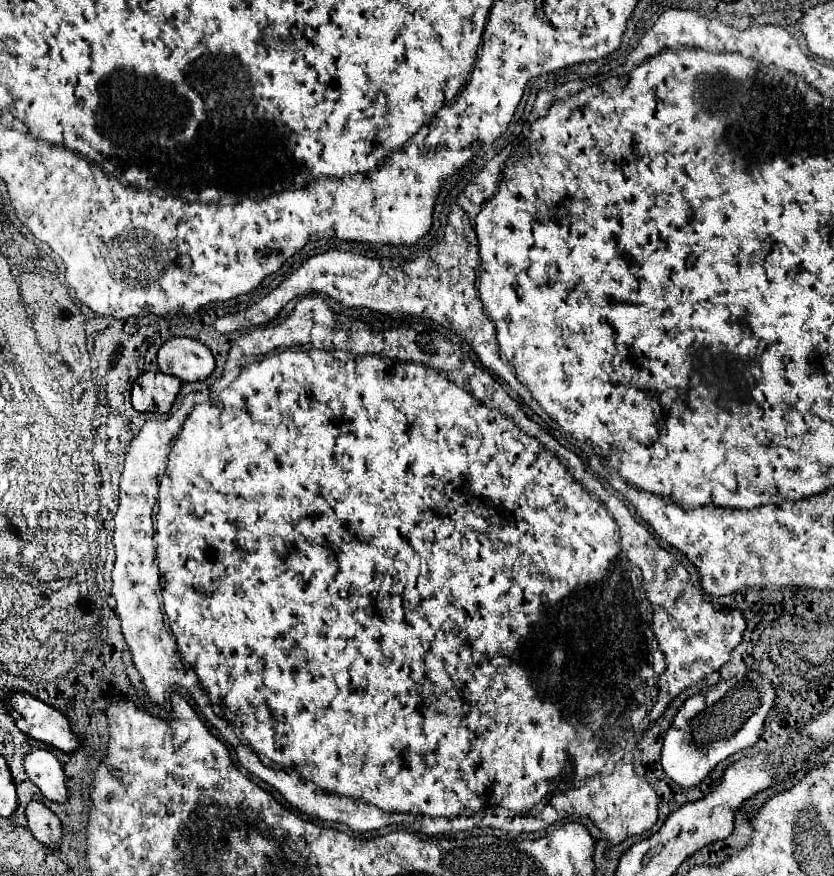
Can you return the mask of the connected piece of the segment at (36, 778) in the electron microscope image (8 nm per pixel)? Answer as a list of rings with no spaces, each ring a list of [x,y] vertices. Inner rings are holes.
[[[33,750],[25,756],[25,772],[45,798],[65,804],[69,800],[61,762],[49,750]]]

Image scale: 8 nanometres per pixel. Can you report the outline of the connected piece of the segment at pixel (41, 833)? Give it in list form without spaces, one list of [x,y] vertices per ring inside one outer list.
[[[31,802],[27,806],[25,814],[27,814],[27,824],[29,824],[29,830],[33,832],[33,836],[43,846],[57,850],[61,846],[61,836],[63,836],[59,818],[41,802]]]

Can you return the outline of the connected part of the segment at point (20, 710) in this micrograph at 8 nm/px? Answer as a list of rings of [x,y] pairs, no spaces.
[[[15,694],[5,702],[7,710],[15,718],[15,724],[31,738],[41,740],[61,752],[75,752],[81,746],[79,736],[71,730],[69,720],[53,706],[29,696]]]

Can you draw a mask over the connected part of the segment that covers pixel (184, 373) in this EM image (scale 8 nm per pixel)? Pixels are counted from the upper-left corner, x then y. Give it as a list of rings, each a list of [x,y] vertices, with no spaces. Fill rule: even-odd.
[[[171,338],[159,348],[159,370],[183,382],[197,382],[211,376],[215,358],[211,350],[193,338]]]

